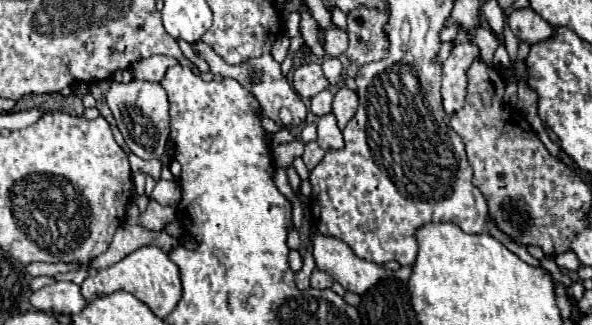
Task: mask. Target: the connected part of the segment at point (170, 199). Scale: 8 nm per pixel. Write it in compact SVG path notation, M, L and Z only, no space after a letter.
M158 180L154 190L148 194L150 200L156 200L162 206L176 206L180 202L180 186L176 182Z

